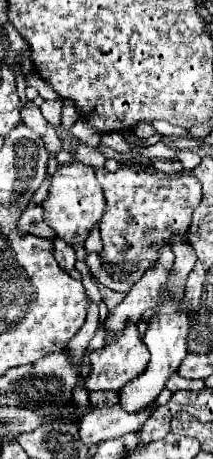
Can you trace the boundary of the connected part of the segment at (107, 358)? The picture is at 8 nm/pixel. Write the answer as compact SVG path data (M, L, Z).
M129 326L125 334L113 342L113 346L105 346L101 350L89 352L89 362L91 362L91 372L87 378L83 378L83 388L87 392L91 390L121 390L129 380L141 376L145 372L145 366L149 364L149 352L145 350L145 344L139 340L137 326Z

